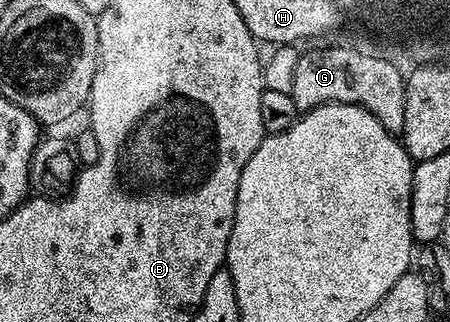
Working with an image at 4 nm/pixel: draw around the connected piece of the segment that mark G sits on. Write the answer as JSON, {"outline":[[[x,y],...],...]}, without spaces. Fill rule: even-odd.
{"outline":[[[353,46],[347,48],[312,48],[309,52],[301,51],[297,58],[297,66],[294,71],[294,84],[290,94],[294,98],[294,106],[298,106],[301,114],[314,110],[323,104],[353,104],[362,106],[386,126],[386,130],[393,134],[403,133],[406,118],[406,90],[404,89],[405,79],[398,74],[393,63],[385,59],[371,57],[362,54]]]}

